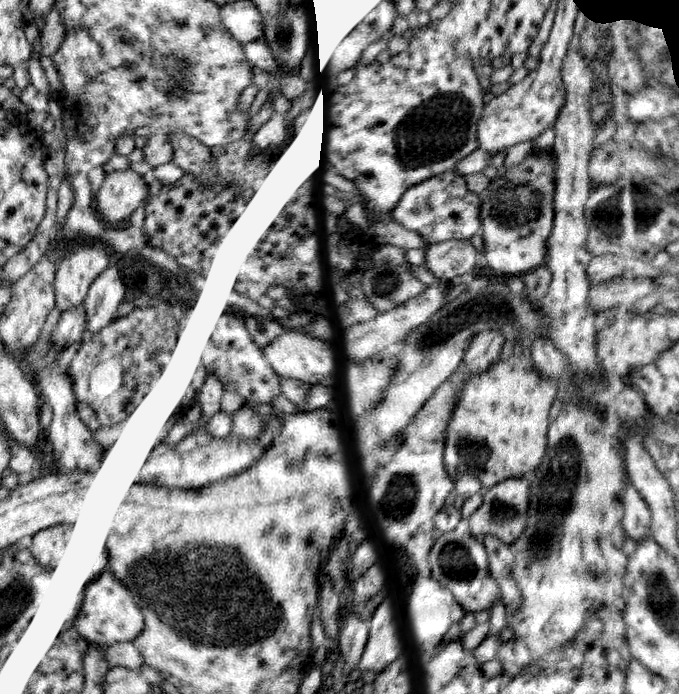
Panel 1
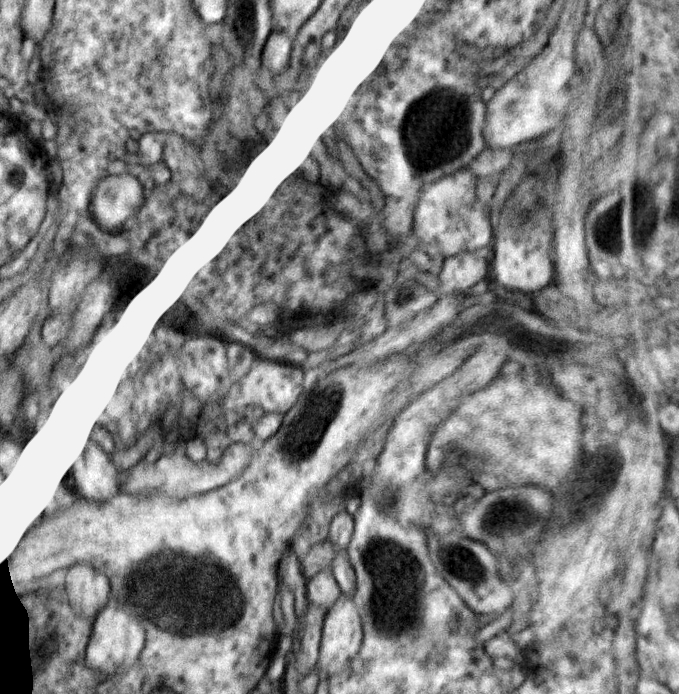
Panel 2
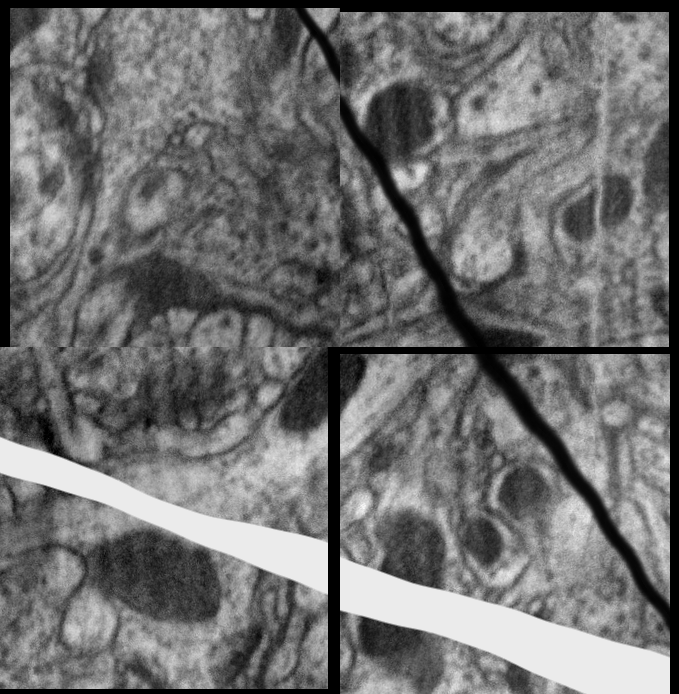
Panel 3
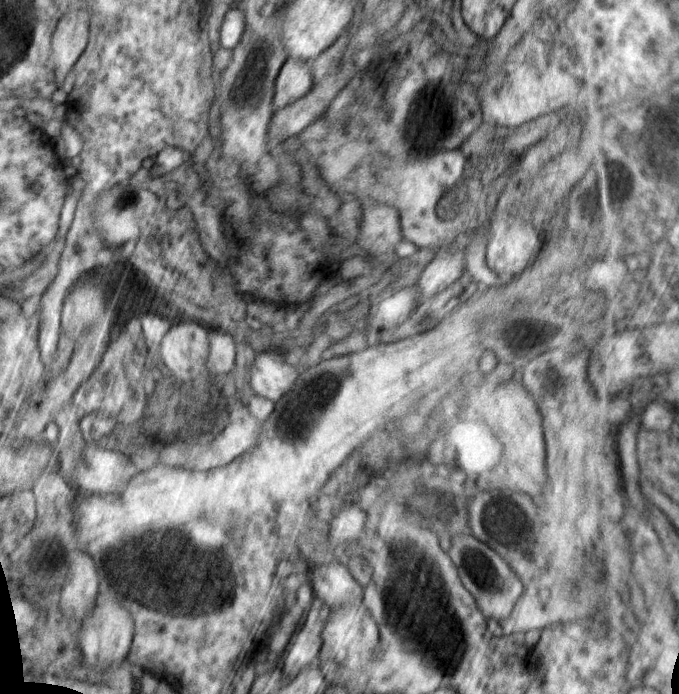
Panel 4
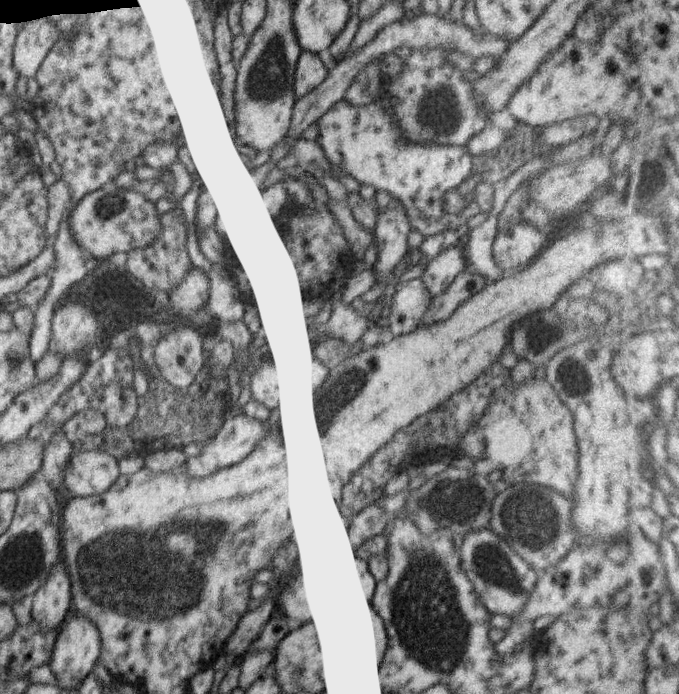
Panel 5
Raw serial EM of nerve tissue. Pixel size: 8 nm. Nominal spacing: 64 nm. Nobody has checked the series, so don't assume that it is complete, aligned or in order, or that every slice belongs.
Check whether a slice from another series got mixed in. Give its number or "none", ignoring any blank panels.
none

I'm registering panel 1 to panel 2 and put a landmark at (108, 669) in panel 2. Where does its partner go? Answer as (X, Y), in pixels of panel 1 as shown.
(96, 645)

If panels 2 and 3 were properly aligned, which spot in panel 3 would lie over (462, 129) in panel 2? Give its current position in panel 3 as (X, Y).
(424, 122)

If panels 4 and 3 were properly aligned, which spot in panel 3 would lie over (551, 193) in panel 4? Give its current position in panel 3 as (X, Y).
(535, 205)

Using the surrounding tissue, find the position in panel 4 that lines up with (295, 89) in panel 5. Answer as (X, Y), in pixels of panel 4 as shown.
(273, 102)

